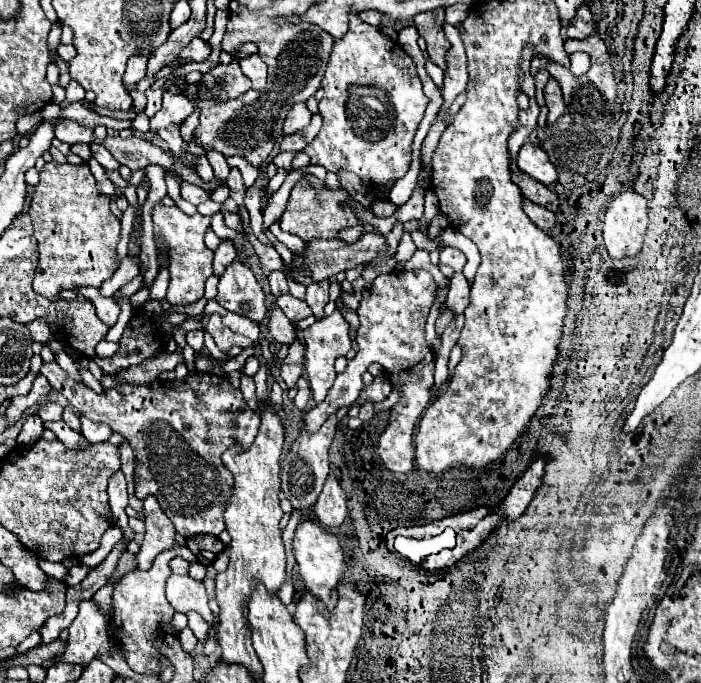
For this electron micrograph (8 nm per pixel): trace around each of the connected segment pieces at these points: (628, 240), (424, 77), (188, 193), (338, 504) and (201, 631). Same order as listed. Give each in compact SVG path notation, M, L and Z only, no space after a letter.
M625 191L611 201L603 219L605 247L611 257L637 257L647 229L647 201L635 191Z
M403 27L403 29L399 31L397 43L399 43L399 45L407 51L407 55L415 61L417 73L419 73L421 81L427 83L427 81L431 81L431 77L429 77L427 71L425 71L425 57L423 57L423 53L421 53L421 49L417 47L417 39L419 39L419 33L417 33L415 27Z
M181 183L181 197L193 205L199 205L203 201L209 199L209 193L197 185L191 185L191 183Z
M331 473L327 477L327 483L323 485L323 491L321 491L315 507L313 507L313 513L315 513L317 521L327 529L339 527L347 517L345 499L347 499L345 491L339 487L335 475Z
M191 611L187 617L189 617L189 629L195 633L195 637L197 637L199 641L207 641L209 623L203 621L203 617L201 617L199 613L195 613L195 611Z

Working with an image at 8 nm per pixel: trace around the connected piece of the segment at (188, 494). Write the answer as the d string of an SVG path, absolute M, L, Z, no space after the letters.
M43 363L41 373L49 379L49 383L55 387L55 391L63 393L71 407L97 423L107 423L113 431L121 433L125 439L129 439L133 453L135 453L135 497L145 499L147 495L153 495L159 499L159 505L163 507L165 515L175 525L177 533L185 539L195 535L219 535L225 529L223 523L223 511L231 499L233 491L233 475L227 471L227 467L221 461L221 455L231 447L247 449L259 427L259 415L243 403L241 391L233 389L229 379L223 375L213 373L189 373L185 379L173 379L173 381L153 381L149 385L119 385L107 391L107 395L99 395L93 389L85 385L77 385L73 379L67 377L67 373L57 363Z

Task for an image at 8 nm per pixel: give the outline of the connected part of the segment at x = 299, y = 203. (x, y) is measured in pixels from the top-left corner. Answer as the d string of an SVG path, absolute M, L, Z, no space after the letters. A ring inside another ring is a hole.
M305 181L297 183L293 189L291 189L291 197L287 201L287 209L285 213L281 215L281 229L287 231L287 233L293 233L297 237L301 237L303 241L311 241L311 239L317 239L317 237L323 237L323 239L333 239L337 237L337 233L345 227L353 227L357 225L357 217L353 215L353 211L349 207L345 207L345 203L349 201L349 195L345 191L321 191L319 195L313 191L313 187ZM325 195L333 195L333 199L325 199Z

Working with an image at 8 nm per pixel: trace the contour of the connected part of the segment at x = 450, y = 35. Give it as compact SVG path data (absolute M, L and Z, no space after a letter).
M445 23L443 31L445 31L449 43L451 43L451 47L447 51L447 69L445 69L445 81L443 81L443 99L445 101L443 101L443 107L437 113L439 119L447 119L447 113L449 113L453 99L467 85L467 57L465 57L461 33L459 33L457 27L447 25L447 23Z

